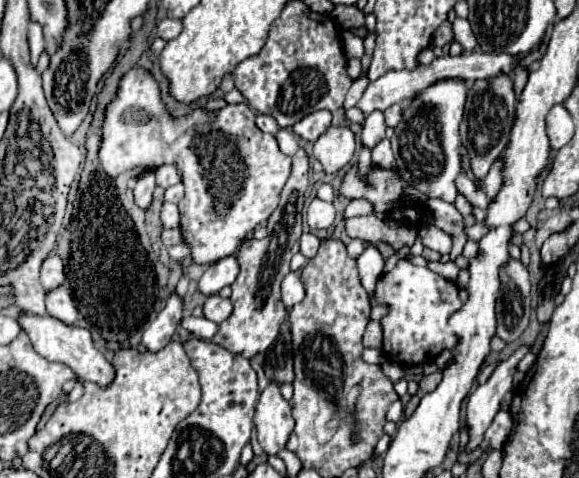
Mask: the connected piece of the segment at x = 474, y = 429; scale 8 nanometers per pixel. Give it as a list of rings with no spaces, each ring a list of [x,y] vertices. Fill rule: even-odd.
[[[520,347],[512,357],[508,357],[506,361],[500,361],[500,365],[494,369],[492,377],[470,393],[468,403],[466,403],[466,427],[468,427],[470,439],[462,447],[466,453],[470,453],[482,445],[484,431],[494,421],[494,417],[500,409],[502,397],[514,389],[512,377],[516,373],[516,365],[528,351],[530,351],[528,347]]]

